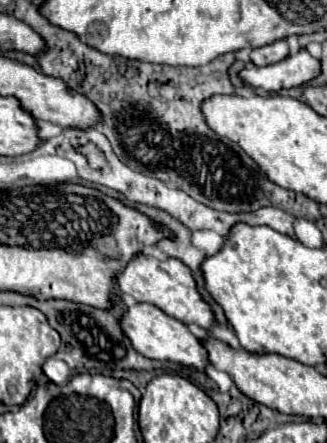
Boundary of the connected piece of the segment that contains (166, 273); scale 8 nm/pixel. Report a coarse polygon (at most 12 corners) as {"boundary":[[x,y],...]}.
{"boundary":[[136,255],[118,289],[204,329],[216,325],[192,271]]}

